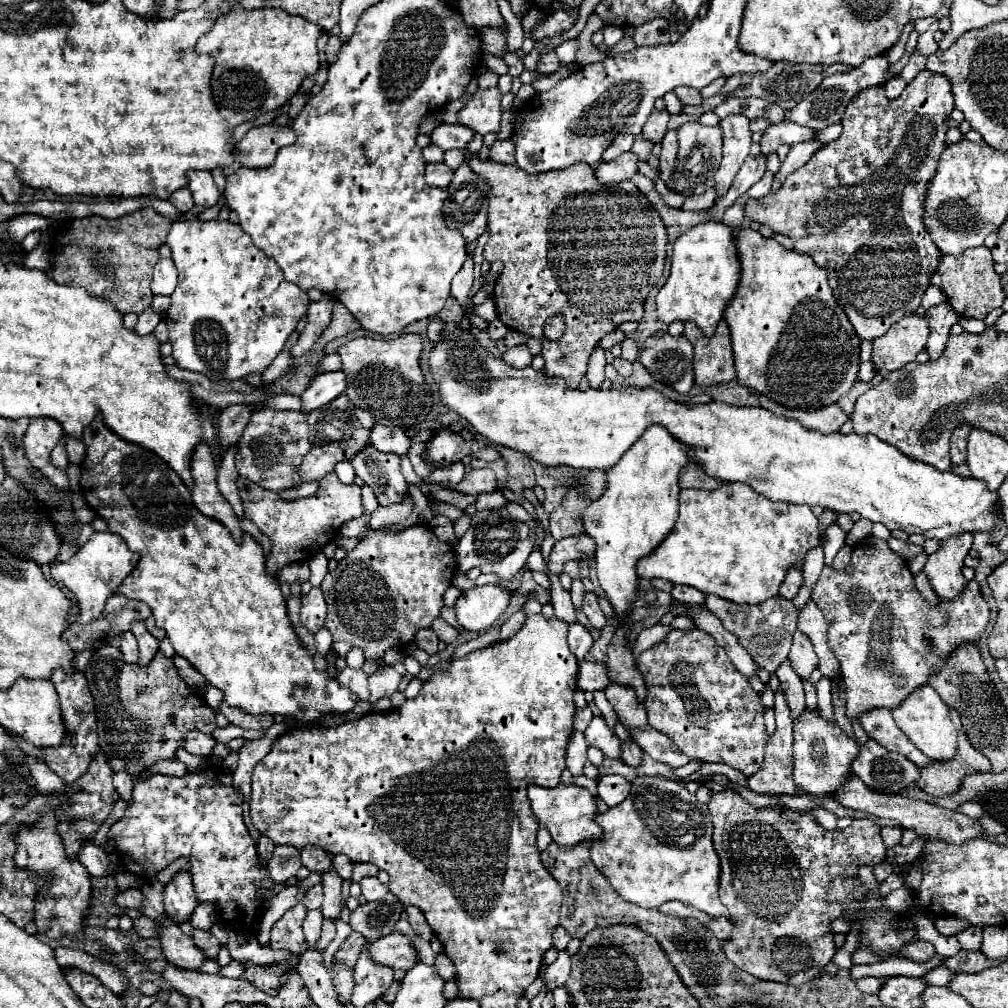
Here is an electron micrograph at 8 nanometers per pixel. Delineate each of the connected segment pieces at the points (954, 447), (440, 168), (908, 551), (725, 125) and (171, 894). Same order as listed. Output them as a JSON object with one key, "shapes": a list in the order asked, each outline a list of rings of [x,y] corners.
{"shapes":[[[[961,425],[953,431],[953,437],[951,437],[951,463],[953,465],[963,465],[965,463],[969,431],[971,431],[969,425]]],[[[435,163],[435,165],[427,165],[425,167],[425,181],[431,187],[445,189],[451,183],[451,179],[453,179],[453,171],[443,163]]],[[[889,537],[889,539],[887,539],[887,543],[889,543],[889,547],[891,547],[899,557],[903,557],[905,561],[911,561],[913,557],[917,557],[917,555],[921,555],[921,553],[923,553],[923,547],[913,545],[913,543],[907,543],[907,541],[893,539],[893,537]]],[[[727,115],[725,119],[721,119],[719,127],[723,131],[723,161],[715,173],[715,189],[717,195],[725,195],[735,173],[749,155],[752,132],[745,115]]],[[[189,871],[175,873],[173,879],[165,885],[167,913],[173,915],[177,923],[183,923],[183,921],[189,921],[195,905],[197,905],[197,899],[191,883],[191,873]]]]}

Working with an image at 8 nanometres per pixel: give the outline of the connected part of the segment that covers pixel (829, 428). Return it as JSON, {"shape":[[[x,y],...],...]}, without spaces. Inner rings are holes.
{"shape":[[[753,393],[753,395],[759,399],[761,407],[769,407],[771,413],[795,419],[795,421],[803,423],[803,427],[815,429],[815,431],[821,431],[821,433],[839,431],[839,427],[849,419],[837,405],[827,405],[827,407],[821,407],[821,409],[815,409],[815,411],[805,411],[805,409],[783,407],[783,405],[771,401],[769,397],[765,397],[763,393]]]}

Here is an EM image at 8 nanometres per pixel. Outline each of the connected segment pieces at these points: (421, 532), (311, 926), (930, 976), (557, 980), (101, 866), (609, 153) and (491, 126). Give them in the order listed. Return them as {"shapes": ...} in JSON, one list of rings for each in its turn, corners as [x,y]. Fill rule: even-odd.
{"shapes":[[[[413,525],[413,527],[407,527],[403,531],[383,531],[383,529],[367,529],[365,537],[359,539],[357,547],[353,551],[349,551],[339,563],[337,563],[337,569],[335,571],[329,571],[321,583],[321,591],[325,595],[325,601],[327,601],[327,621],[325,621],[325,627],[329,629],[329,633],[333,635],[333,649],[339,657],[345,657],[349,649],[353,647],[361,647],[365,657],[367,659],[379,659],[383,657],[383,653],[391,647],[407,647],[411,641],[413,641],[413,635],[415,635],[415,627],[429,627],[431,621],[435,617],[439,617],[439,609],[443,607],[443,593],[445,589],[451,585],[451,577],[455,573],[455,551],[451,545],[447,545],[445,541],[437,539],[437,535],[433,533],[433,529],[429,525]]],[[[309,911],[303,921],[303,933],[309,949],[317,949],[317,941],[321,937],[321,921],[323,921],[321,911]]],[[[941,965],[929,971],[929,973],[925,973],[925,975],[921,977],[921,981],[925,981],[931,986],[947,986],[947,983],[949,983],[953,975],[954,973],[952,971],[944,965]]],[[[563,949],[563,951],[559,951],[557,961],[553,961],[553,963],[547,967],[545,983],[547,983],[549,991],[553,991],[553,989],[559,987],[559,985],[565,985],[565,981],[567,981],[567,977],[569,977],[569,969],[571,969],[571,955]]],[[[83,839],[81,843],[81,849],[77,853],[77,859],[83,861],[83,865],[87,865],[87,871],[93,875],[93,877],[103,877],[109,873],[109,861],[107,861],[107,853],[93,845],[91,839]]],[[[631,133],[617,135],[617,137],[613,139],[613,143],[607,147],[607,151],[603,153],[603,159],[601,159],[601,161],[611,161],[611,159],[619,157],[621,153],[629,151],[629,149],[633,147],[633,143],[635,143],[635,135],[631,135]]],[[[497,87],[491,89],[477,89],[475,95],[465,103],[465,107],[457,113],[457,121],[475,133],[491,133],[499,131],[501,119],[501,91]]]]}

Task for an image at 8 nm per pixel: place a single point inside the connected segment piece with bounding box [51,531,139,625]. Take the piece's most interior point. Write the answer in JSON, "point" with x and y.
{"point":[104,561]}

